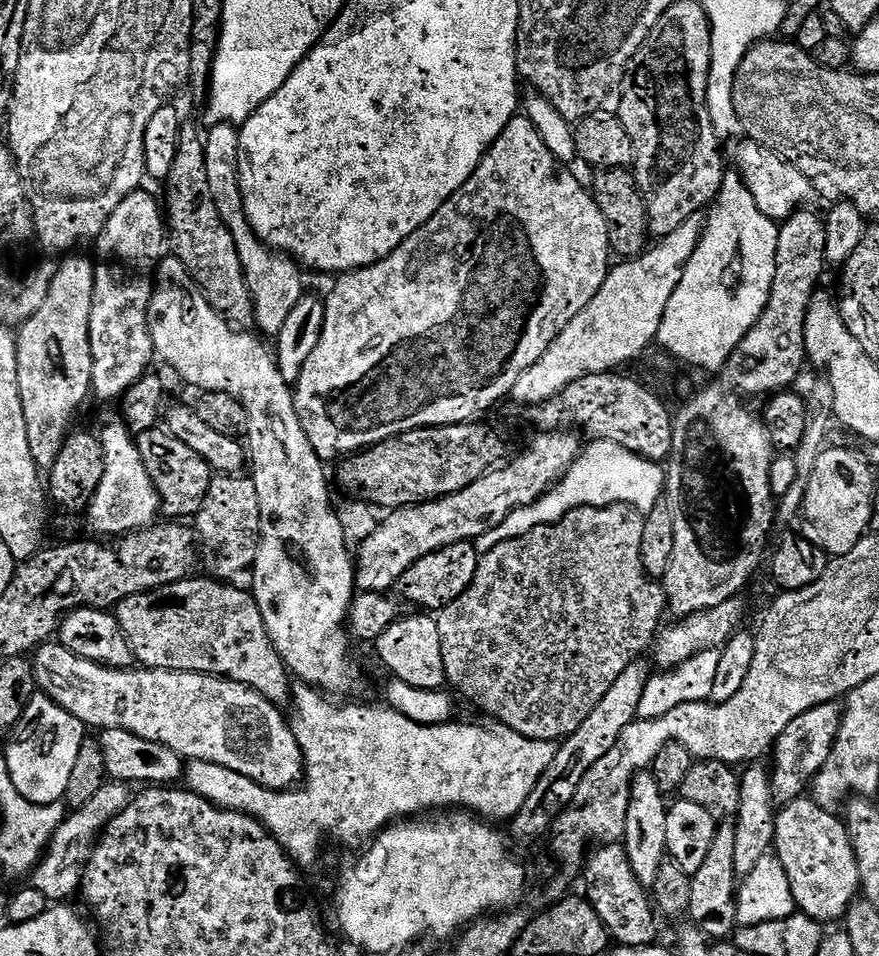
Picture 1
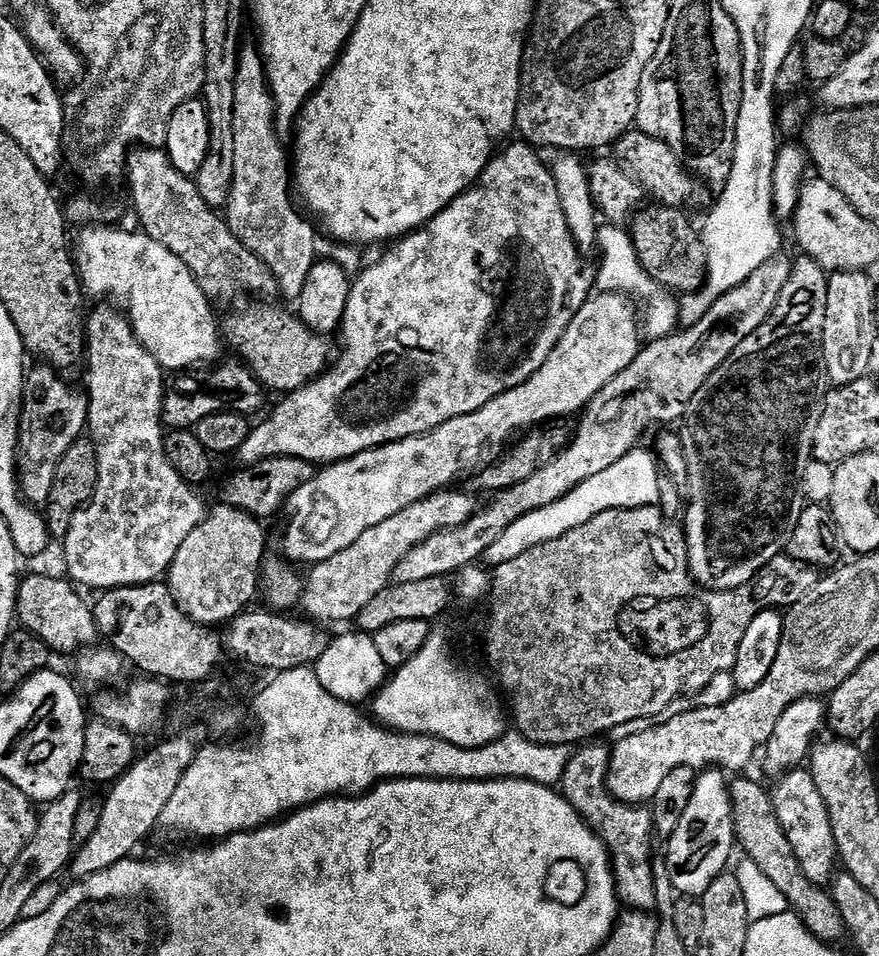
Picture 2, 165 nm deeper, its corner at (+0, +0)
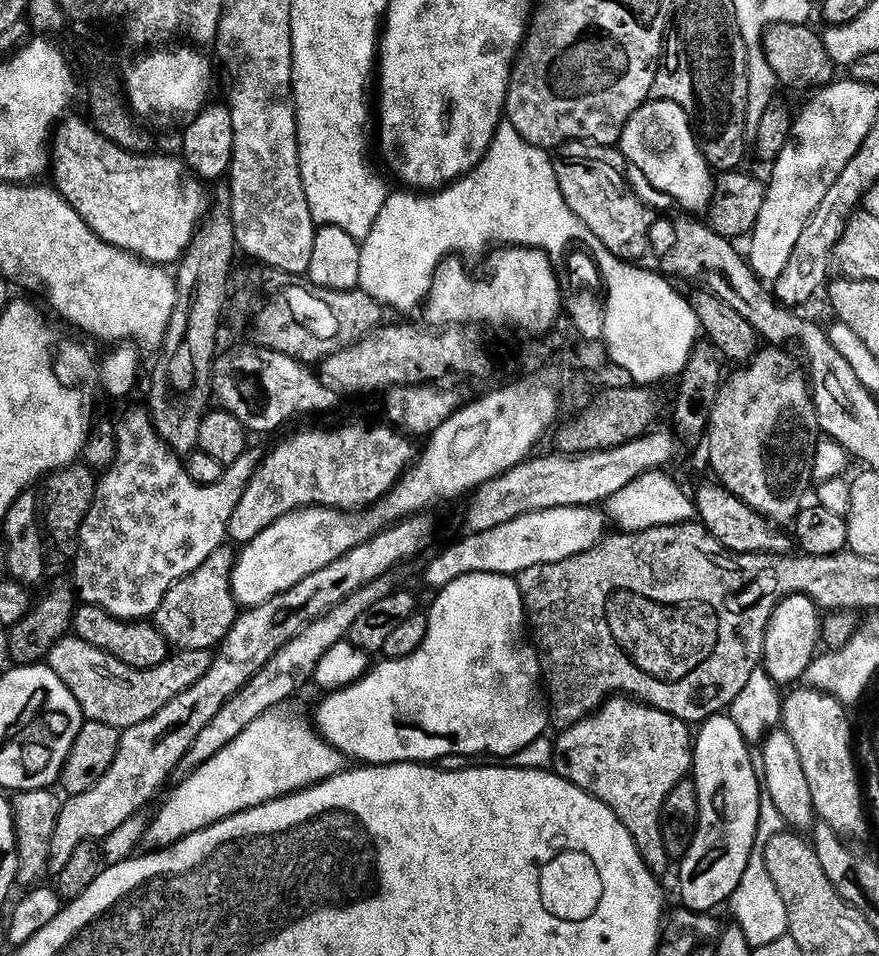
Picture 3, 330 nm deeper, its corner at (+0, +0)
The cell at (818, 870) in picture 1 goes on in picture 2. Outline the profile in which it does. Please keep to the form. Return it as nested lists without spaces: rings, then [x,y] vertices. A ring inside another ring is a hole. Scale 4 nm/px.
[[[793,770],[781,775],[779,780],[780,785],[777,786],[776,792],[774,788],[772,805],[776,807],[776,813],[782,822],[784,833],[790,838],[790,844],[804,873],[815,884],[827,885],[833,879],[832,867],[838,864],[838,853],[832,819],[828,813],[826,802],[818,790],[816,780],[808,770]]]

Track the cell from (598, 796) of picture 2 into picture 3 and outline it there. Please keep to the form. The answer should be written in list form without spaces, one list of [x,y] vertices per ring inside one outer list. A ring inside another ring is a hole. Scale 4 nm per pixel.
[[[612,698],[598,712],[593,712],[588,719],[573,728],[563,729],[559,733],[552,753],[552,764],[556,775],[569,780],[574,786],[598,798],[614,810],[614,814],[626,826],[636,843],[636,849],[644,859],[644,865],[656,878],[663,877],[663,872],[670,867],[666,846],[662,842],[660,829],[660,811],[674,786],[692,772],[692,754],[694,736],[689,725],[671,716],[661,709],[647,707],[630,698]]]

